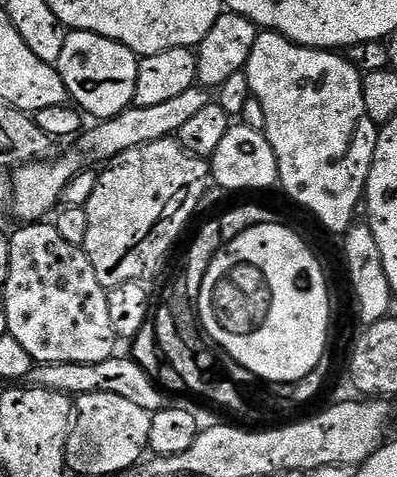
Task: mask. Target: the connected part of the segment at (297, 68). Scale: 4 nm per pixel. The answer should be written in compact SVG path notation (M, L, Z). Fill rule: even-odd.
M263 30L253 40L253 52L249 52L249 60L245 67L245 73L249 80L252 98L261 100L261 108L265 111L265 128L263 133L267 135L269 144L273 148L273 156L277 156L277 168L279 169L278 185L283 186L283 190L299 206L304 206L325 229L331 234L343 236L356 221L355 209L360 209L367 192L367 181L369 172L373 164L373 156L377 148L380 127L375 125L373 120L369 120L369 112L365 109L365 96L363 95L363 74L358 67L348 61L342 53L330 50L311 50L308 46L299 46L295 42L290 42L285 36L275 34L272 30Z

